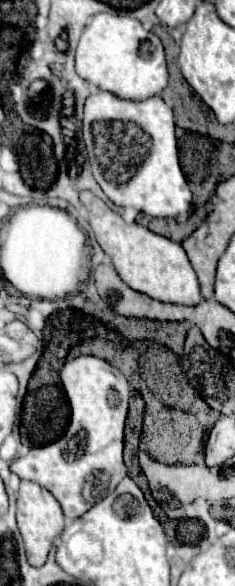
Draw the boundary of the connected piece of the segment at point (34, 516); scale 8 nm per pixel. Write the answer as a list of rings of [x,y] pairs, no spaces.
[[[24,480],[20,484],[16,504],[18,504],[18,510],[16,510],[18,528],[20,528],[22,538],[24,538],[28,562],[32,566],[42,566],[46,562],[48,552],[50,552],[52,540],[64,530],[64,514],[62,514],[62,508],[60,508],[58,500],[48,490],[44,490],[42,486],[38,486],[38,484],[30,482],[30,480]]]

